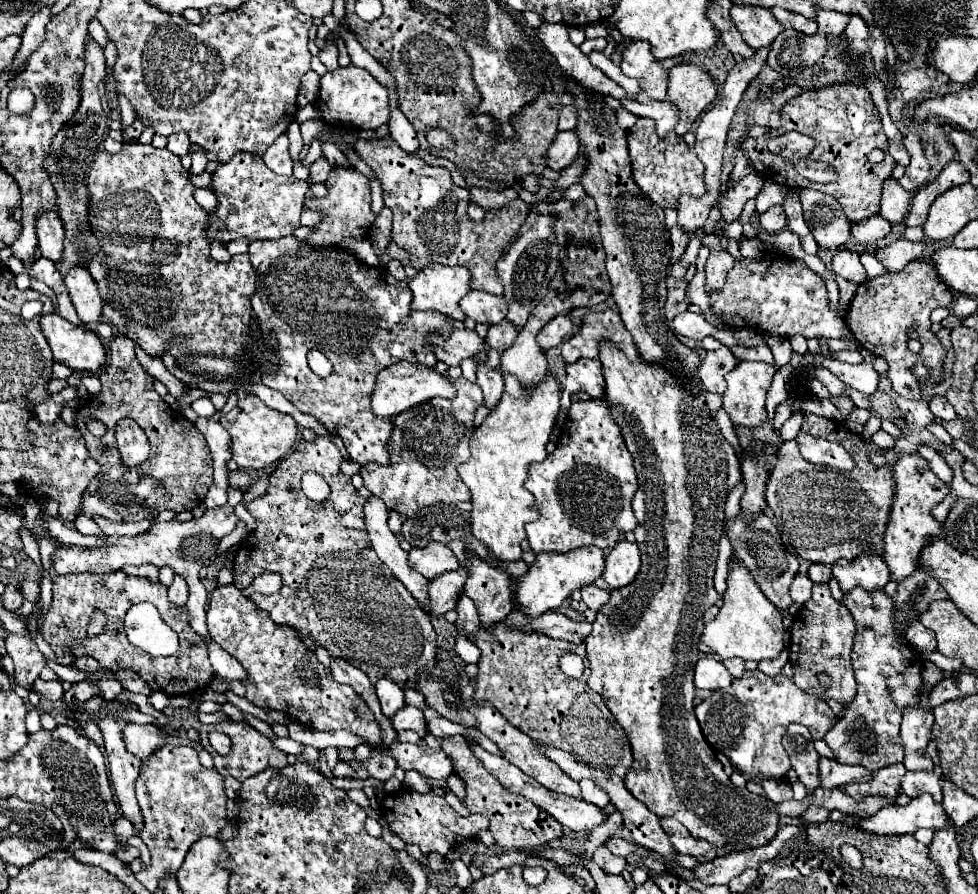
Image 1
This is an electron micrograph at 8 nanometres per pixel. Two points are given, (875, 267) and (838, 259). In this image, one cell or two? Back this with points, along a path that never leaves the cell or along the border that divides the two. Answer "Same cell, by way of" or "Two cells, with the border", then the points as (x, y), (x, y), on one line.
Two cells, with the border (860, 251), (859, 256), (862, 265), (866, 270), (867, 278)

